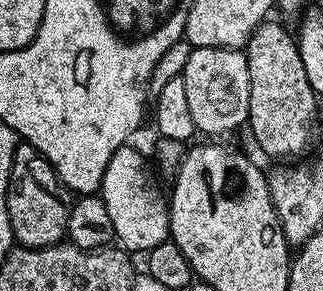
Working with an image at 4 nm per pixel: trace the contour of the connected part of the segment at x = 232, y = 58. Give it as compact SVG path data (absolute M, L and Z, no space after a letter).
M204 46L203 48L191 48L188 54L188 62L184 62L184 70L181 74L184 82L184 91L188 98L188 107L192 114L192 122L196 122L198 132L230 132L247 123L249 118L249 78L248 62L246 54L240 48L217 48L216 46Z

